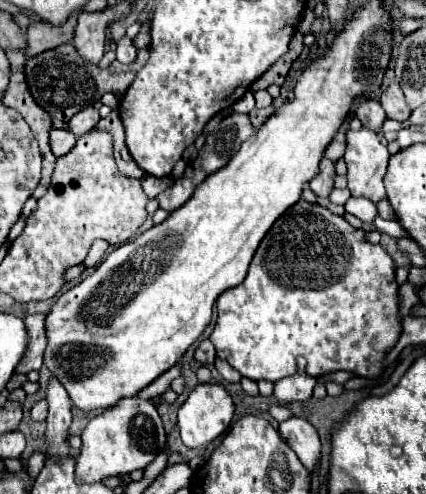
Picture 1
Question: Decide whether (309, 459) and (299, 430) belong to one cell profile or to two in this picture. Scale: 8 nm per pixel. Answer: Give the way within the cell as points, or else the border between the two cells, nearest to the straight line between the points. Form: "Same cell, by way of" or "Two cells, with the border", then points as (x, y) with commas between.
Same cell, by way of (307, 445)

